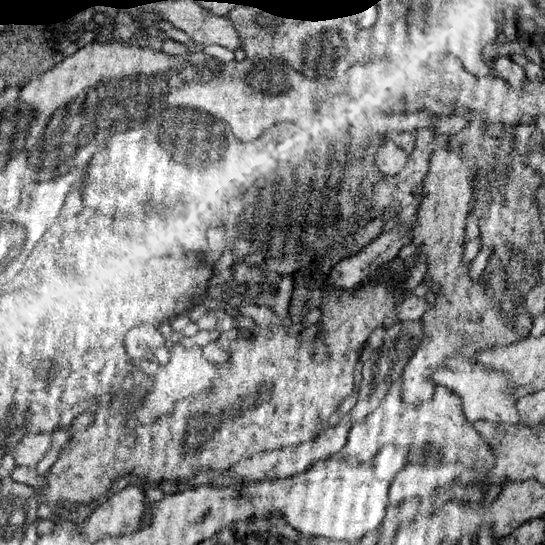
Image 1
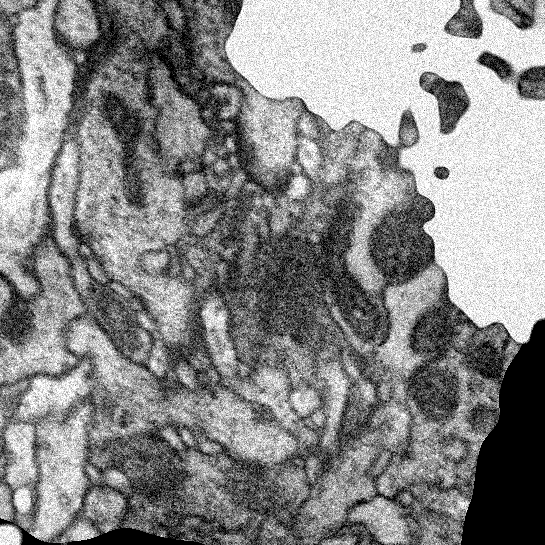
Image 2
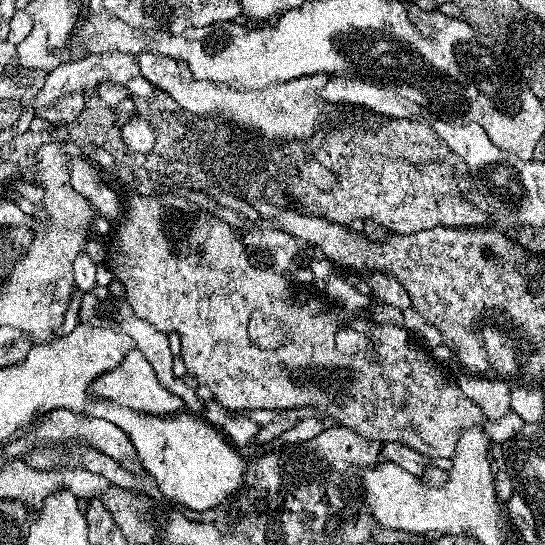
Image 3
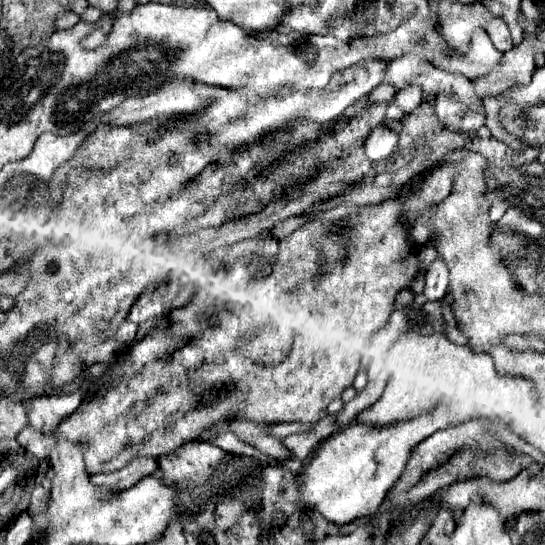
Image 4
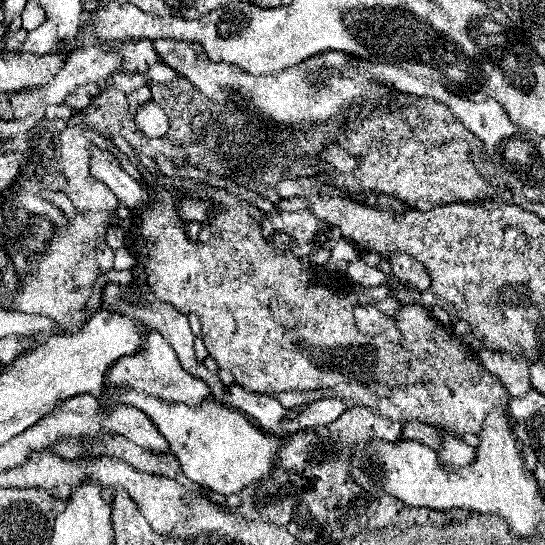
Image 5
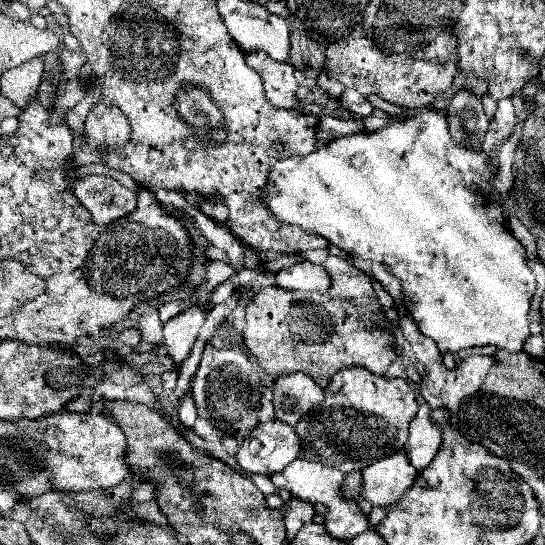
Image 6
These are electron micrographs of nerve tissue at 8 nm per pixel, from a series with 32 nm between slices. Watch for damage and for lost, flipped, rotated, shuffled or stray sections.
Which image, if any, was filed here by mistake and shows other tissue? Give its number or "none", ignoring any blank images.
6

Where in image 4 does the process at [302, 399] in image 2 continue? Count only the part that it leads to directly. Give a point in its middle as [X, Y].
[381, 141]

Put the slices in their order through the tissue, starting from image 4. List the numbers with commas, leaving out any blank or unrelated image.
4, 3, 5, 1, 2

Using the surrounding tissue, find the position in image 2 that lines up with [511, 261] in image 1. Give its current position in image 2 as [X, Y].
[165, 472]

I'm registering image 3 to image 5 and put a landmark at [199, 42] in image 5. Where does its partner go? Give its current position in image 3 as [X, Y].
[185, 58]

